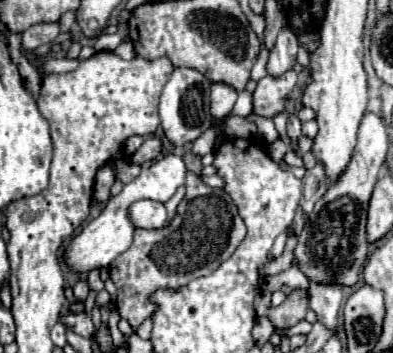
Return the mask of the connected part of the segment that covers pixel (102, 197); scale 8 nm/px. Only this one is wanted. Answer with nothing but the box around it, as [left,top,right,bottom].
[95,164,115,202]

